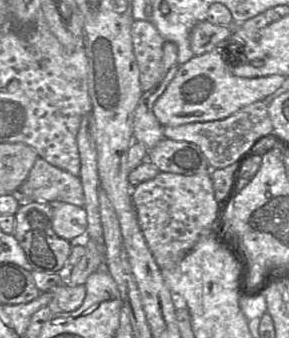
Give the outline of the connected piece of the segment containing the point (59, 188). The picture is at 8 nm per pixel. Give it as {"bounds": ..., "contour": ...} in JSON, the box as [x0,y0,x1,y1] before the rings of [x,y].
{"bounds":[17,157,85,207],"contour":[[[39,157],[17,192],[20,200],[85,207],[81,179]]]}

